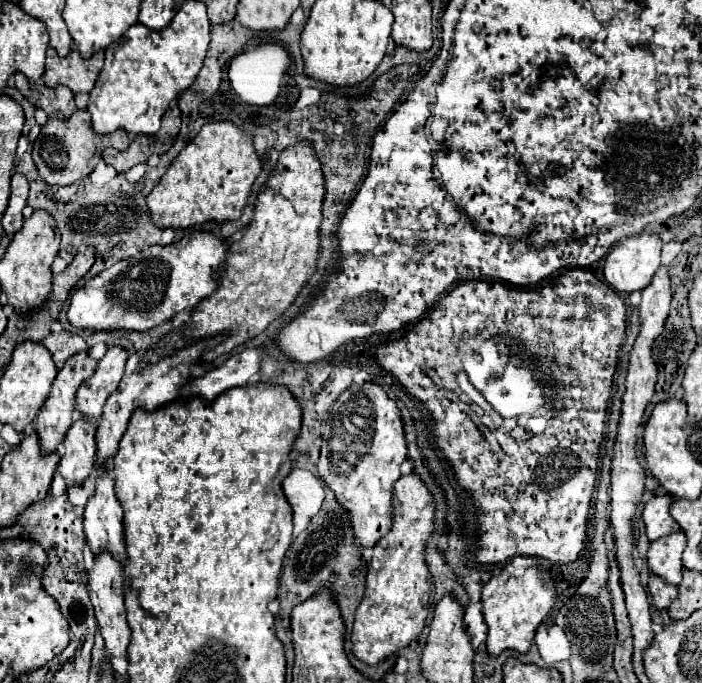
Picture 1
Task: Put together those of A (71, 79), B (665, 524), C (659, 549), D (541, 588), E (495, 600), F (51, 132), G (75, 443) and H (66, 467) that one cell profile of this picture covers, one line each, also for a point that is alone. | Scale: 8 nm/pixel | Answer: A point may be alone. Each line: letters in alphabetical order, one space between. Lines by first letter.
A
B
C
D E
F
G H

